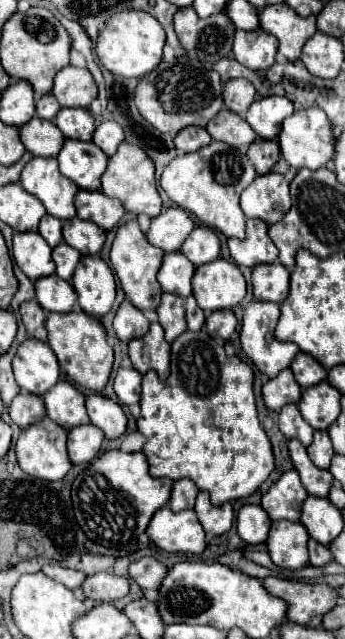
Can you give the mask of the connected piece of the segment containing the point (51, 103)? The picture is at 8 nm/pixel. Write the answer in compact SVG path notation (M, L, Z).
M43 94L39 100L37 100L37 116L45 118L45 120L53 120L55 114L59 112L59 102L53 94Z

